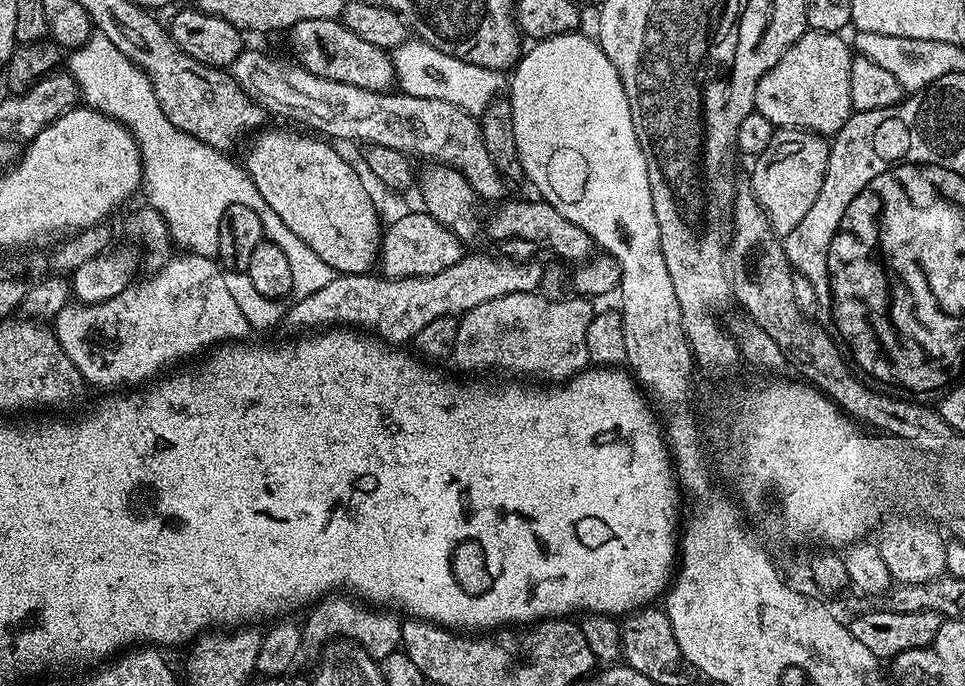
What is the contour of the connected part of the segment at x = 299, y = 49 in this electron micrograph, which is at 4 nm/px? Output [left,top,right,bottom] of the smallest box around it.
[290,18,397,92]

